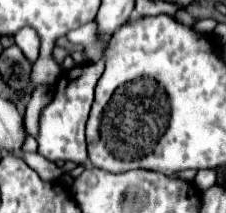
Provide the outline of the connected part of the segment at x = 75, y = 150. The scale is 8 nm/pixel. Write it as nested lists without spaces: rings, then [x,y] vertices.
[[[105,61],[97,63],[81,63],[73,69],[67,69],[63,77],[55,83],[55,95],[53,101],[41,111],[39,119],[39,153],[41,155],[53,155],[53,159],[61,161],[73,161],[77,165],[85,165],[87,161],[87,145],[85,145],[85,121],[89,117],[89,109],[93,103],[93,91],[103,75]]]

